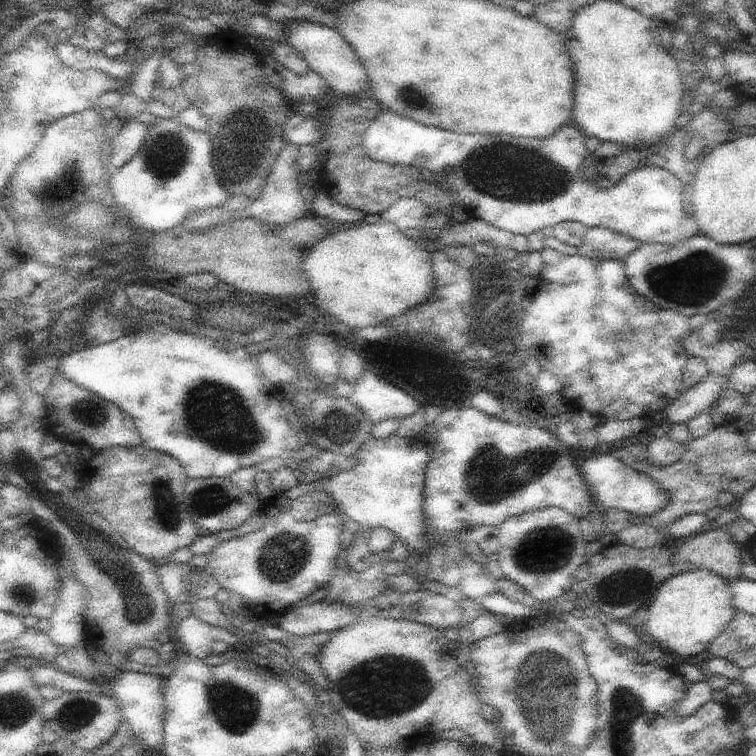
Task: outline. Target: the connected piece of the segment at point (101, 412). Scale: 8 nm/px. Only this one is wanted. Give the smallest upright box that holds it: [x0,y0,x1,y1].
[43,368,139,454]

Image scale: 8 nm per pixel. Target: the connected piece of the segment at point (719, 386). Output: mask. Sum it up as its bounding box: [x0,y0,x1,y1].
[663,374,729,426]

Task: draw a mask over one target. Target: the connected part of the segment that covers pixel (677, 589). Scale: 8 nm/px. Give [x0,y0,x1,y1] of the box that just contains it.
[645,568,735,658]

